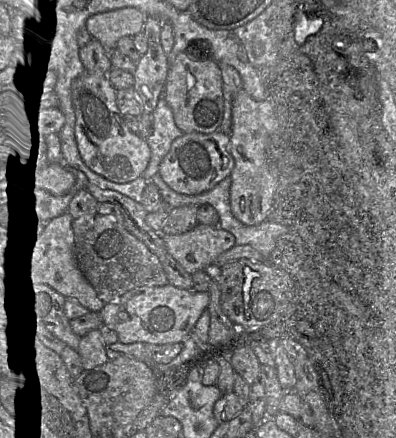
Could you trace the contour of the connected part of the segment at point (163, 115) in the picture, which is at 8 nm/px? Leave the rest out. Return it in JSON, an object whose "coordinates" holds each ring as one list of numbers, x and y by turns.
{"coordinates":[[164,96,160,97,152,115,153,131,147,138,151,149,151,158,143,173,147,181,159,173,161,161,169,152,172,142,184,134,175,124,173,112]]}

